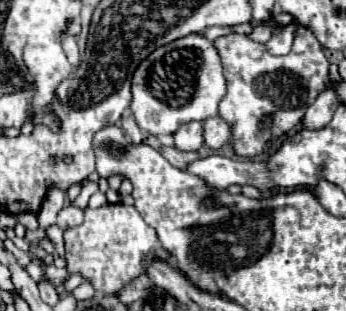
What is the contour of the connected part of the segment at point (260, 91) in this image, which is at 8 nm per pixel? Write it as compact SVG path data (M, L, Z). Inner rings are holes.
M306 27L298 29L298 45L294 45L284 57L268 53L262 43L252 41L248 35L224 35L218 37L214 45L222 57L228 83L228 91L220 101L220 117L230 123L234 151L240 157L260 155L266 141L294 129L328 83L330 63L322 45Z

